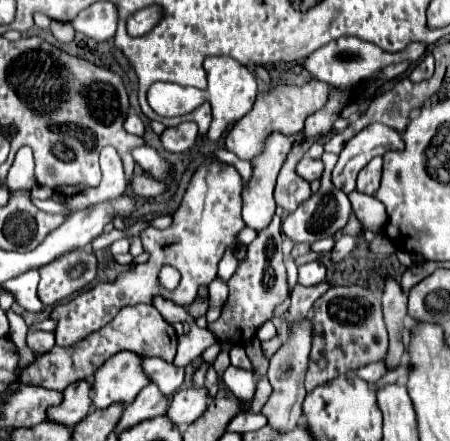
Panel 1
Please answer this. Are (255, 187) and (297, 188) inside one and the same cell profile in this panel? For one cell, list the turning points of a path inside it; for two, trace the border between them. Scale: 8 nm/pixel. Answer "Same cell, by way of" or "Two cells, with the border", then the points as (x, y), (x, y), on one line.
Two cells, with the border (277, 207), (274, 192), (278, 174), (291, 149), (301, 144), (301, 141), (304, 139)

